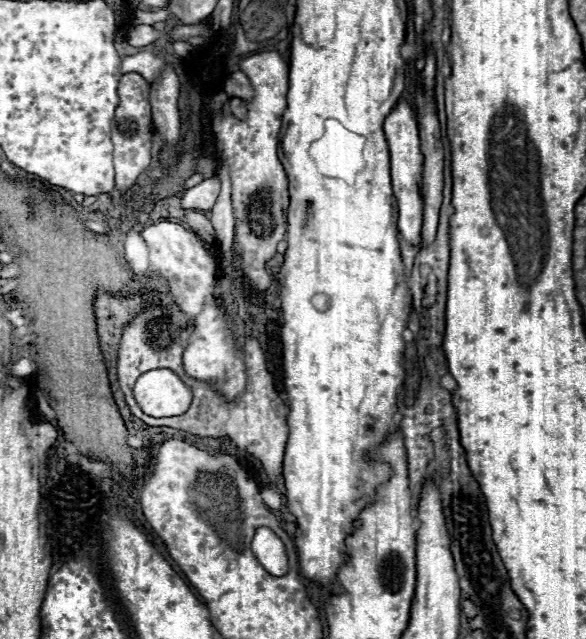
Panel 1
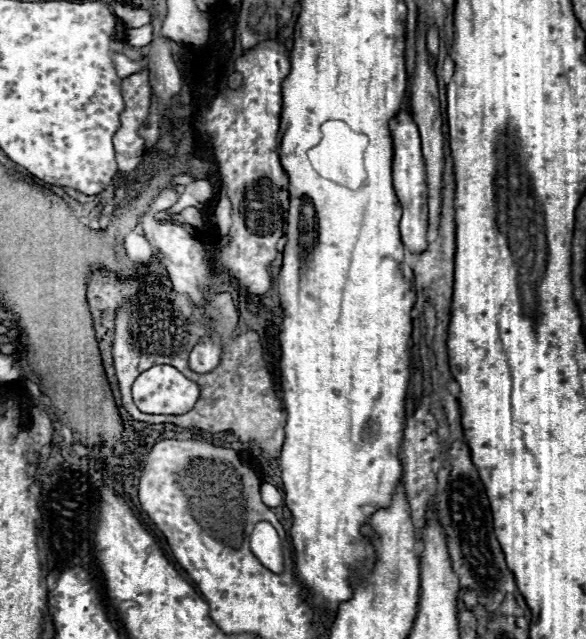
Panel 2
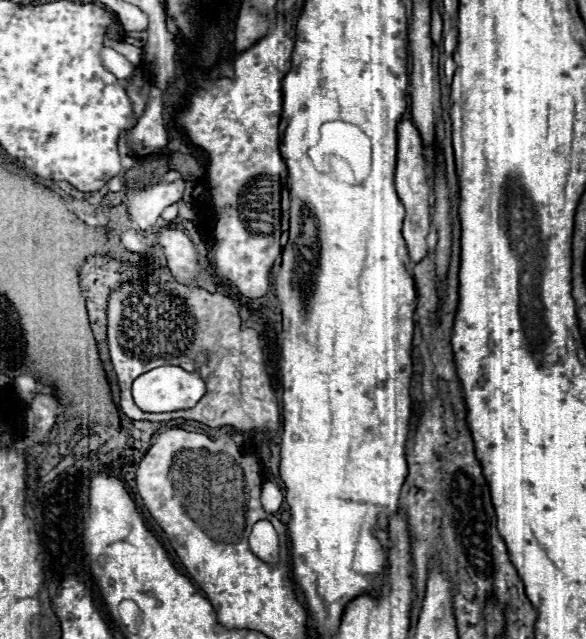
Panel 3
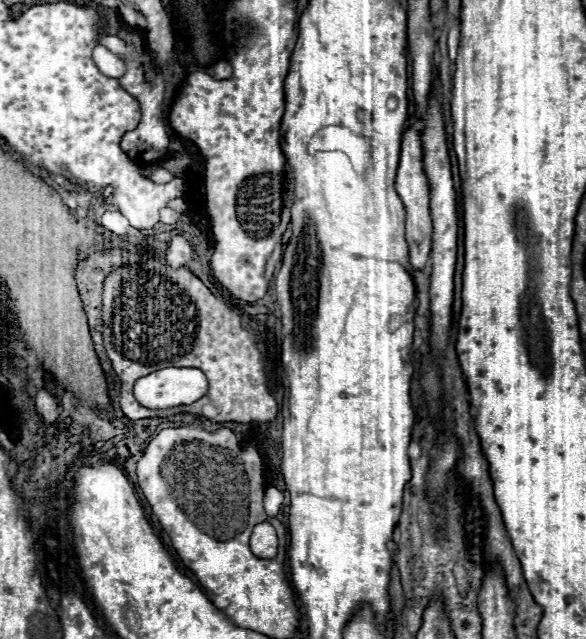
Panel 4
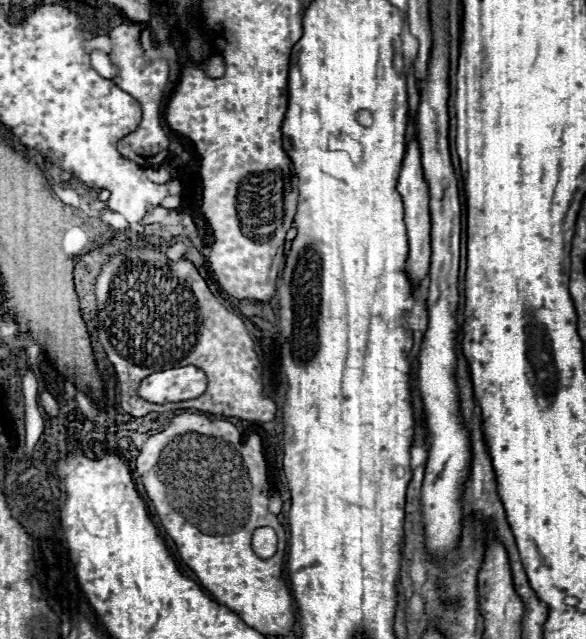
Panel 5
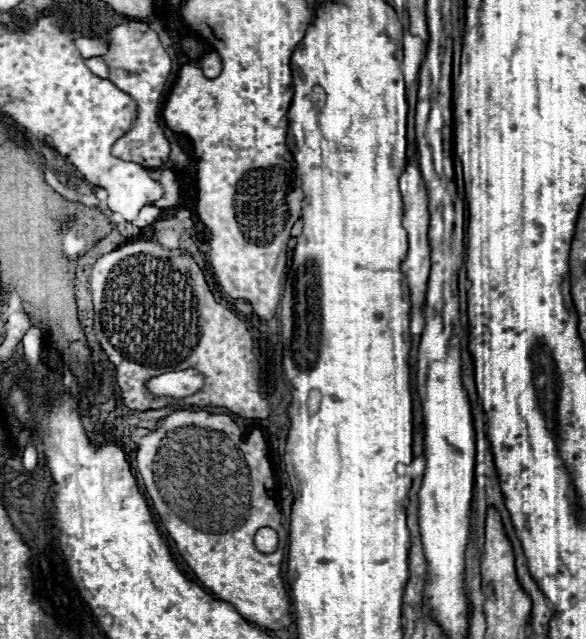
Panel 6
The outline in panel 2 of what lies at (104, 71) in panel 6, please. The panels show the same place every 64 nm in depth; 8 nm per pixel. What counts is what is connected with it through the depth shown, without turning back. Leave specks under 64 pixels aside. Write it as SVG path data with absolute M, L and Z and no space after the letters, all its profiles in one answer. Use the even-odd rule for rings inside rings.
M146 58L138 60L138 62L134 62L134 60L112 60L112 62L114 62L114 68L116 68L116 72L118 72L120 78L128 78L128 74L140 72L140 70L144 70L146 64L148 64Z

